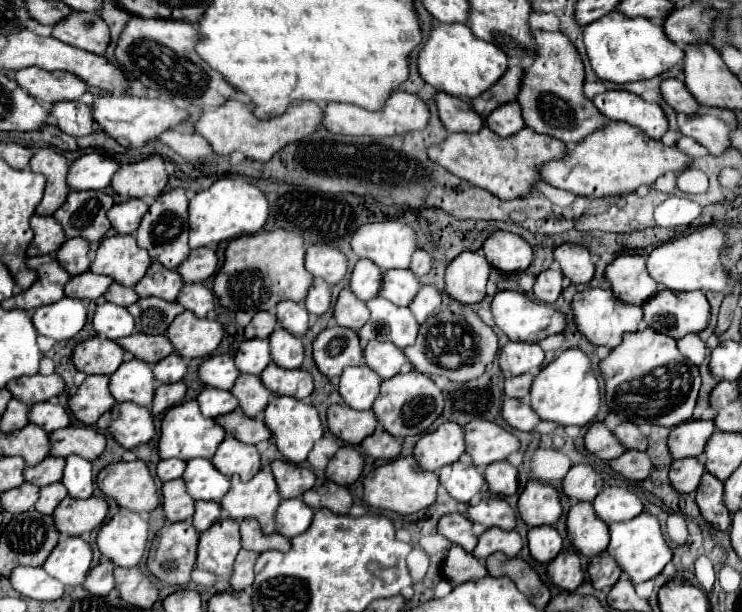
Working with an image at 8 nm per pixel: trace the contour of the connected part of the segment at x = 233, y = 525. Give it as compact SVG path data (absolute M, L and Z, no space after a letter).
M233 519L217 521L199 537L197 567L221 577L229 577L239 549L241 549L239 523Z

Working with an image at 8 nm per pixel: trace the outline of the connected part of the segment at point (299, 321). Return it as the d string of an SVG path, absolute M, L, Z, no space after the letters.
M281 301L275 309L277 323L287 329L289 333L301 337L309 329L309 313L305 311L303 303L293 303L293 301Z

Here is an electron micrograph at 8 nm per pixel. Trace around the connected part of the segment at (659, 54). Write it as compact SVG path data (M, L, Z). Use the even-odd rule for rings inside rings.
M611 11L609 15L589 23L583 29L583 41L597 77L601 81L619 85L659 77L661 73L681 63L685 57L683 47L667 39L663 25L657 25L651 19L627 19L627 15L621 15L619 11Z

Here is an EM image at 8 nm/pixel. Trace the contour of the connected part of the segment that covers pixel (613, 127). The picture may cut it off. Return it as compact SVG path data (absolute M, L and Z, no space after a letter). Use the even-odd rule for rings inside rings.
M609 121L603 131L591 133L585 141L571 145L569 155L561 161L549 161L541 167L545 183L567 189L581 197L611 197L637 191L637 187L651 187L657 177L665 173L679 173L691 167L693 157L683 153L677 145L663 145L657 139L649 139L639 127L629 123Z

